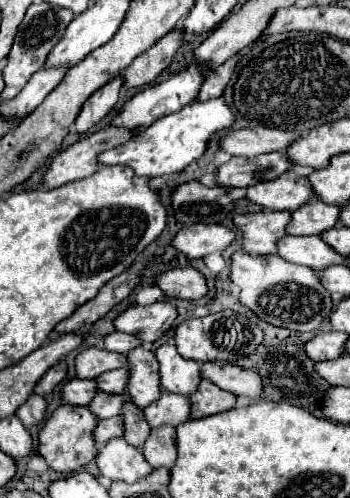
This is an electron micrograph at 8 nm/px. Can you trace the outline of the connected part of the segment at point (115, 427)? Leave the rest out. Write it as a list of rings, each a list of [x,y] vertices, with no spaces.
[[[110,417],[106,421],[98,423],[98,431],[94,431],[94,439],[98,441],[98,445],[106,445],[110,439],[122,437],[124,433],[124,419],[122,417]]]

